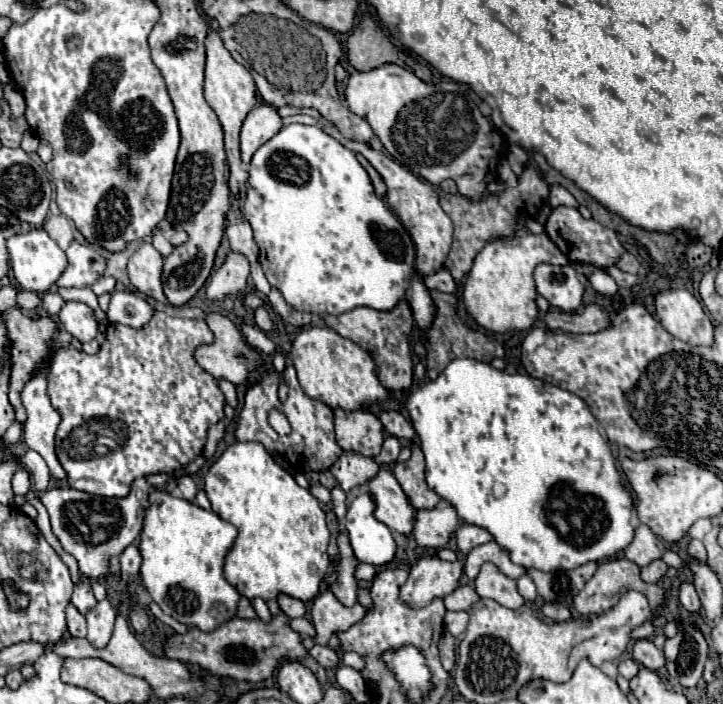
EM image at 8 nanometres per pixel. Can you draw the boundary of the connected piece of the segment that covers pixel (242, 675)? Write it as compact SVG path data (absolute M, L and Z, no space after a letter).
M285 614L273 618L269 624L261 620L243 620L235 616L211 632L191 628L185 634L171 634L163 638L163 652L165 656L181 662L195 662L217 676L259 682L273 674L279 662L287 658L287 650L305 650L301 644L301 636L293 632L287 626L287 622L289 618Z

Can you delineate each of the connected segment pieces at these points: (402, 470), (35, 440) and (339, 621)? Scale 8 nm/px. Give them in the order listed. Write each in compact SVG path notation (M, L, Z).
M413 446L411 448L413 454L407 462L397 462L393 466L393 474L399 482L399 486L405 490L405 496L409 498L409 504L413 508L435 508L441 498L429 490L427 482L425 482L425 460L423 460L423 452L421 448Z
M49 368L37 372L21 392L21 400L27 410L27 422L23 424L23 438L27 446L31 446L43 456L55 480L67 480L63 466L57 462L57 454L53 446L55 430L61 418L57 410L53 410L47 396L47 372Z
M323 592L315 598L313 608L311 608L311 616L313 616L313 626L317 630L317 642L321 646L329 644L329 638L333 632L337 630L347 630L349 626L353 626L355 622L359 622L365 616L365 606L361 606L359 602L351 608L339 608L341 604L333 598L331 592Z

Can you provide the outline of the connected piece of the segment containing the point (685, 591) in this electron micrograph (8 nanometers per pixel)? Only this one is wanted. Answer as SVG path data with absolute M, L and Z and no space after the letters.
M689 580L681 582L681 586L679 586L679 600L681 600L681 604L683 604L683 608L687 612L699 612L701 610L701 602L699 602L697 590L695 590L695 586Z

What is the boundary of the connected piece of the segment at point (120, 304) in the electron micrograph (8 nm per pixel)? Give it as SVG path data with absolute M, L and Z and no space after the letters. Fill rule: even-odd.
M129 290L113 292L109 310L107 310L109 322L119 322L125 326L141 328L151 320L151 316L153 316L153 308L145 302L143 296L129 292Z

